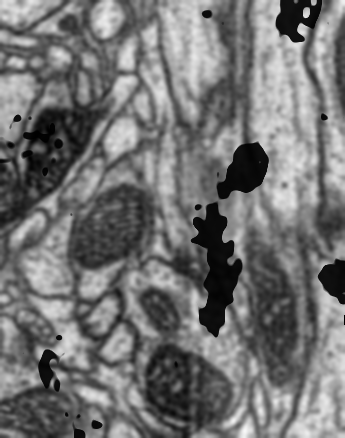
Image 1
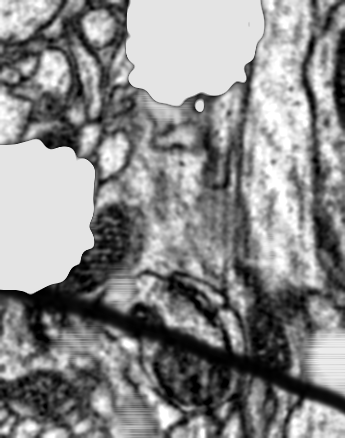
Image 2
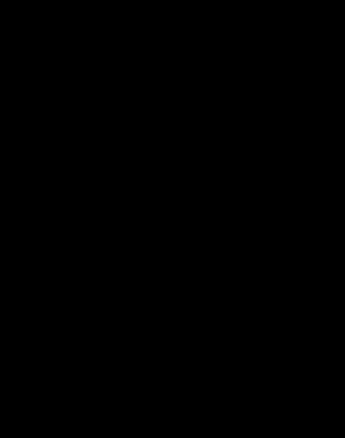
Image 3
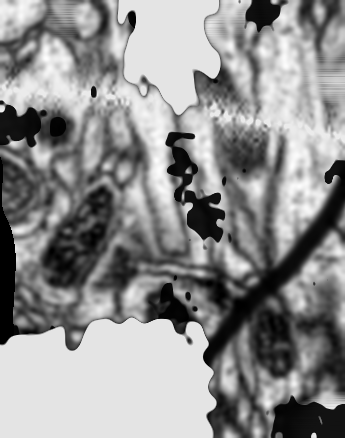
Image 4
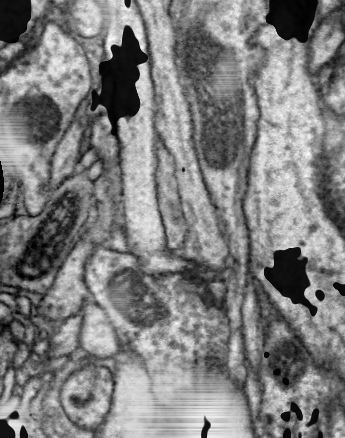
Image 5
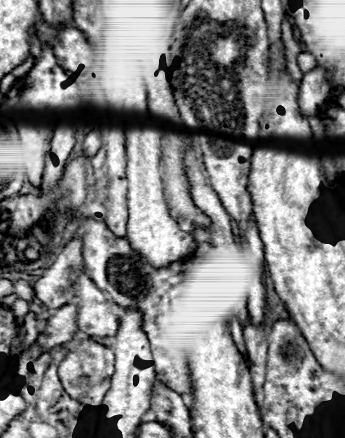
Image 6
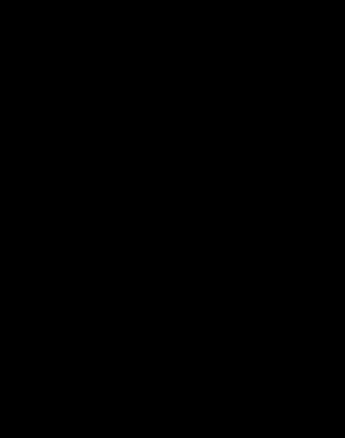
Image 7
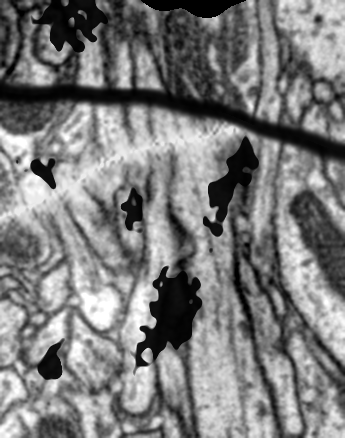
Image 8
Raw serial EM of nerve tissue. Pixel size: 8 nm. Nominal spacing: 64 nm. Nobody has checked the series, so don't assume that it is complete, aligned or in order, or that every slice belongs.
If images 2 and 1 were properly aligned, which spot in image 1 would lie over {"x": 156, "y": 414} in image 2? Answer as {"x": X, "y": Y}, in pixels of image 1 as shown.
{"x": 150, "y": 433}

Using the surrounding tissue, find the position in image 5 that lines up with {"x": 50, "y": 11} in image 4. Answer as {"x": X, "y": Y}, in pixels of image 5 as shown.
{"x": 55, "y": 9}

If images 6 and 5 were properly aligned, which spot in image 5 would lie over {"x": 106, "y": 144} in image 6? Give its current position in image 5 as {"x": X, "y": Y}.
{"x": 102, "y": 175}

